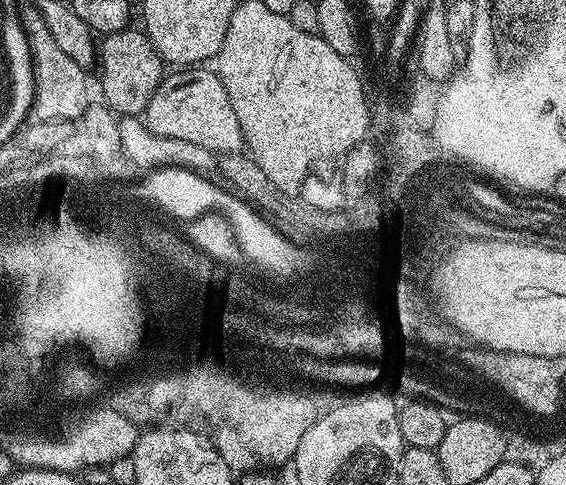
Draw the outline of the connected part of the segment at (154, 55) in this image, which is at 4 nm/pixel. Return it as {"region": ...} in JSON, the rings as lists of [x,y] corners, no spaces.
{"region":[[[129,28],[119,30],[113,34],[105,34],[98,42],[98,71],[100,70],[100,90],[104,93],[104,98],[108,101],[108,106],[112,110],[117,110],[120,116],[140,116],[143,115],[146,104],[150,96],[158,88],[158,84],[166,77],[166,63],[160,57],[159,52],[152,47],[150,40],[145,36],[143,29]]]}

